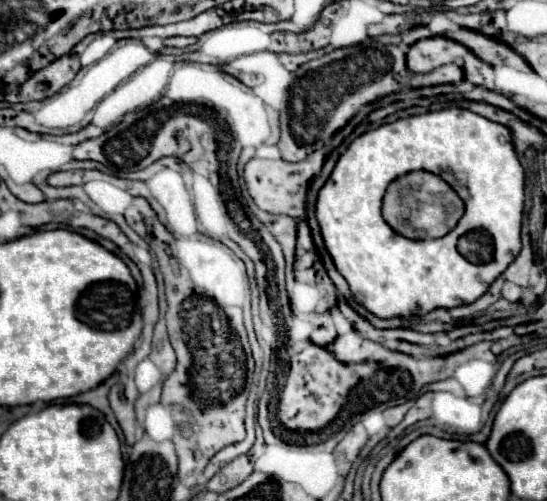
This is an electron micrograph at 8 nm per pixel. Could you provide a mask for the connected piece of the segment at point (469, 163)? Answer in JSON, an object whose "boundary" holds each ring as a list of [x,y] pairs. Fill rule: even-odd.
{"boundary":[[[446,108],[438,112],[426,112],[418,116],[400,118],[390,124],[382,124],[362,136],[358,136],[348,150],[336,162],[336,168],[324,188],[318,194],[316,218],[322,230],[324,244],[338,268],[338,272],[350,284],[350,290],[358,304],[378,318],[394,316],[422,316],[436,308],[456,308],[476,302],[490,284],[508,268],[508,264],[520,252],[520,228],[524,212],[524,170],[514,152],[512,134],[506,126],[492,122],[472,110]],[[412,170],[432,170],[442,176],[456,194],[464,200],[466,212],[452,232],[436,240],[410,240],[396,234],[382,218],[382,198],[388,184]],[[470,230],[486,230],[494,238],[494,260],[488,264],[470,264],[458,254],[456,242]]]}

